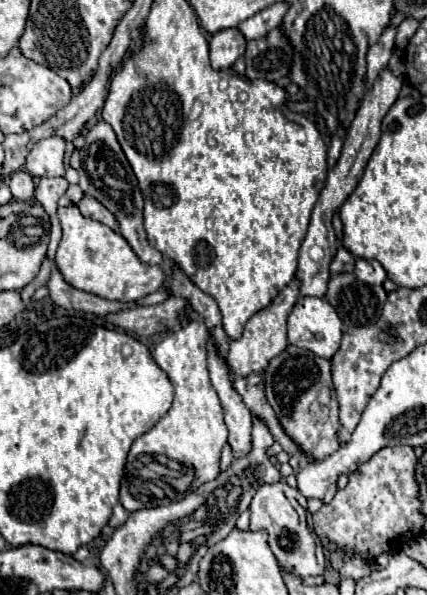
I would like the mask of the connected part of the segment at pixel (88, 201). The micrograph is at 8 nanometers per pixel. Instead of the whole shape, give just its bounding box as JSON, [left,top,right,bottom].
[77,196,119,232]

